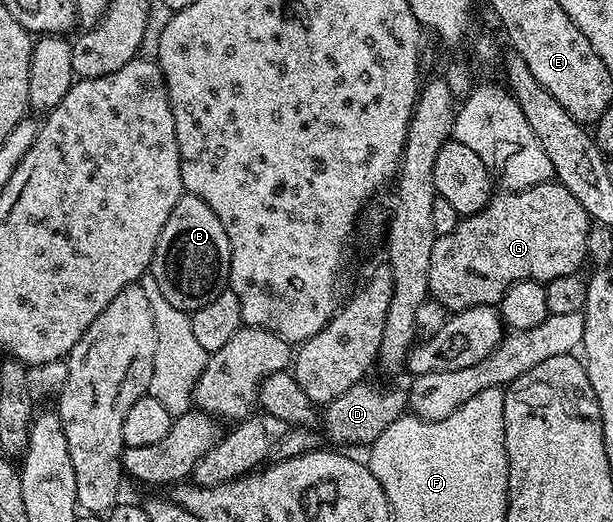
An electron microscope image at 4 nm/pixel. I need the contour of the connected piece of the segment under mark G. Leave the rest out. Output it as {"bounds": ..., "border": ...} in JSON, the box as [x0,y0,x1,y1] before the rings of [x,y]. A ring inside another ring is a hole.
{"bounds":[430,181,590,313],"border":[[[550,181],[522,191],[494,194],[482,211],[464,216],[455,230],[437,237],[431,249],[430,296],[456,313],[472,307],[500,304],[503,293],[515,281],[534,279],[546,284],[555,277],[576,275],[582,270],[581,262],[587,259],[585,250],[590,226],[587,209],[575,201],[575,196],[562,183]]]}

